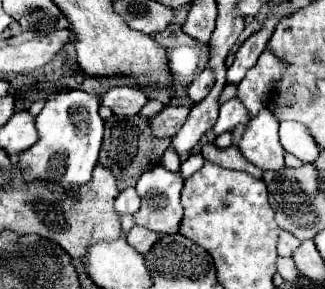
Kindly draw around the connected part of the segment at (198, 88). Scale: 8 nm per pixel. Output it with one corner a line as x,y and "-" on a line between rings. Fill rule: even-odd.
202,70
202,74
190,84
190,88
188,88
188,96
190,96
190,100
194,102
194,104
198,104
208,92
210,92
210,88
212,88
212,84
214,84
214,76
212,76
212,70

